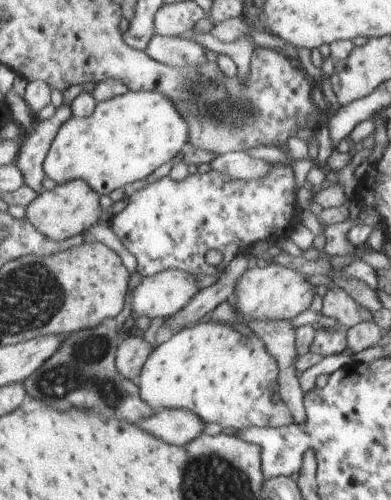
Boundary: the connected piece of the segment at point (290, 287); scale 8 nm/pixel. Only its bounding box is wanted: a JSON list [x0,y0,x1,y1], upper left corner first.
[233,262,317,321]

